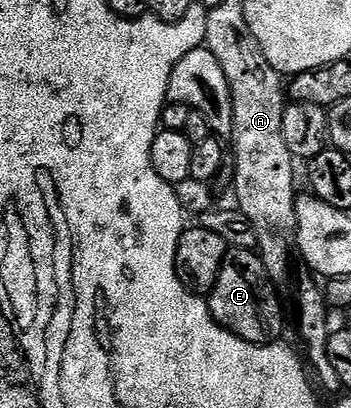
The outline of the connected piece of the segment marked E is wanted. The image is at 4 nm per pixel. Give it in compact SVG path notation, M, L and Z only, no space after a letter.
M230 249L226 253L223 264L219 268L219 276L215 280L212 290L207 295L209 311L215 321L225 330L229 330L236 338L250 342L256 346L271 346L285 330L285 314L281 311L281 302L277 299L278 287L273 283L267 271L263 268L260 254L253 250Z

